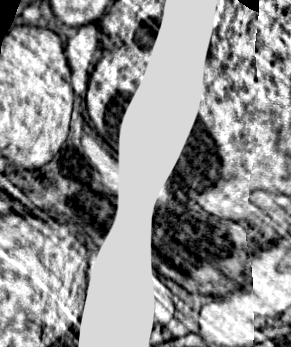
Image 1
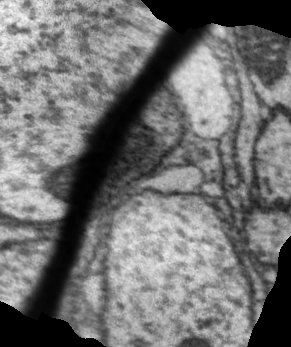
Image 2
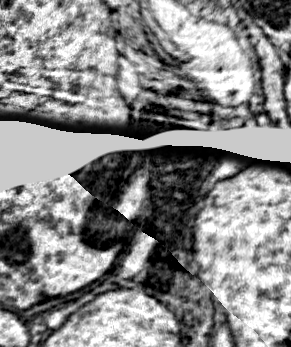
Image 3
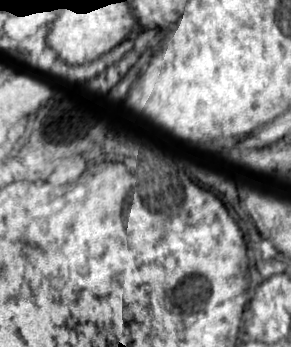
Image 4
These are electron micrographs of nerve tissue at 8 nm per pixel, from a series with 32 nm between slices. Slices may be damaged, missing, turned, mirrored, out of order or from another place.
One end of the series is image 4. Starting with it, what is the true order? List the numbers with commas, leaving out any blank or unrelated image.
4, 3, 2, 1

